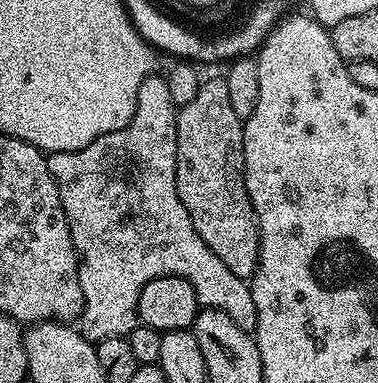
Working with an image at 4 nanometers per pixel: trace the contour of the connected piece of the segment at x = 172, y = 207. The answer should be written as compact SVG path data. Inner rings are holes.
M153 74L142 82L138 90L138 102L130 122L122 126L122 130L114 130L86 146L82 150L73 152L54 152L48 156L50 174L58 186L58 194L62 202L62 210L68 219L72 241L76 247L76 257L78 258L78 282L82 282L82 298L84 299L84 313L78 318L78 327L84 337L93 342L99 342L106 338L118 338L119 336L128 337L135 330L138 323L138 298L142 294L142 286L146 282L154 282L154 278L163 276L181 276L194 286L194 294L198 294L198 302L206 308L217 308L226 310L242 330L255 333L256 323L258 322L258 310L254 310L254 294L252 293L249 281L238 278L229 268L223 264L222 258L202 242L202 237L198 235L198 230L194 230L194 222L190 222L190 214L186 214L186 206L182 206L182 198L178 198L178 186L176 185L176 114L177 106L174 98L170 98L170 86L163 75Z

